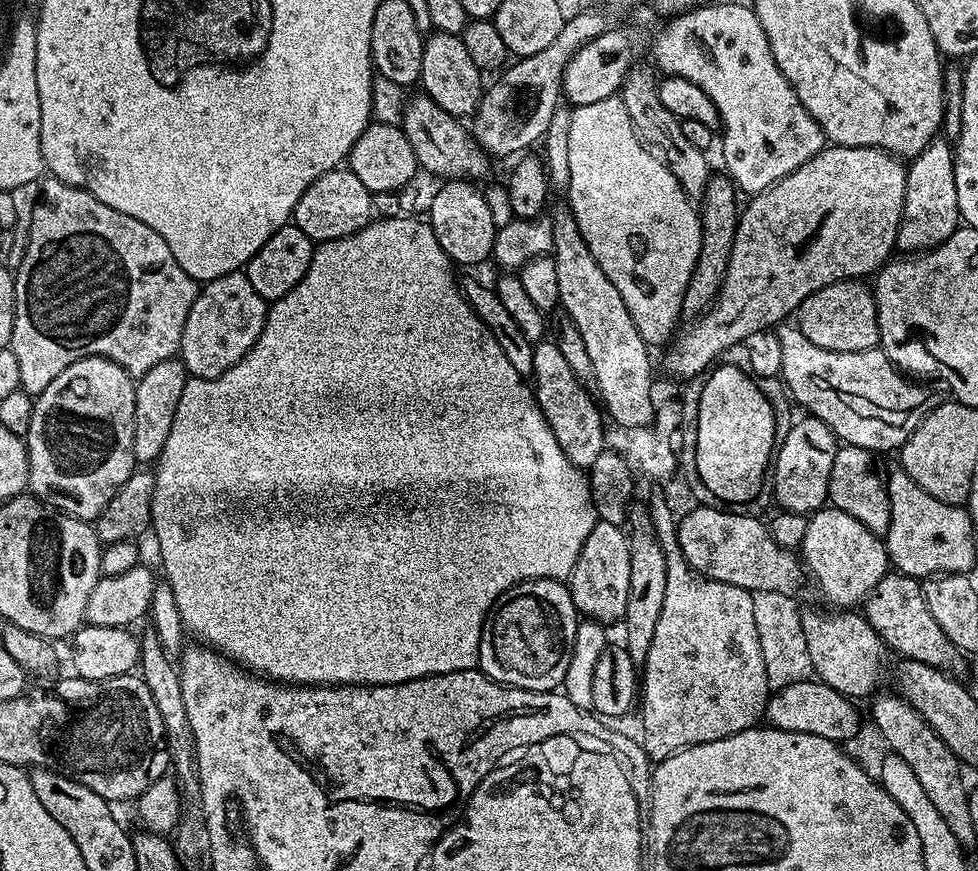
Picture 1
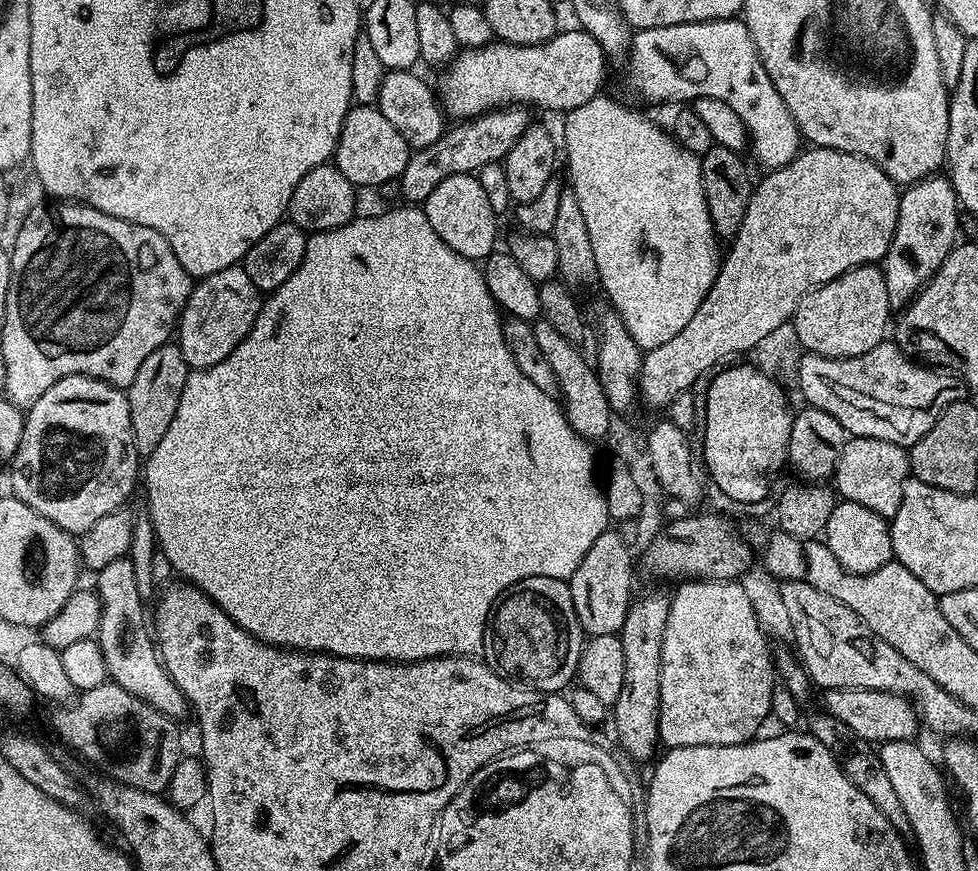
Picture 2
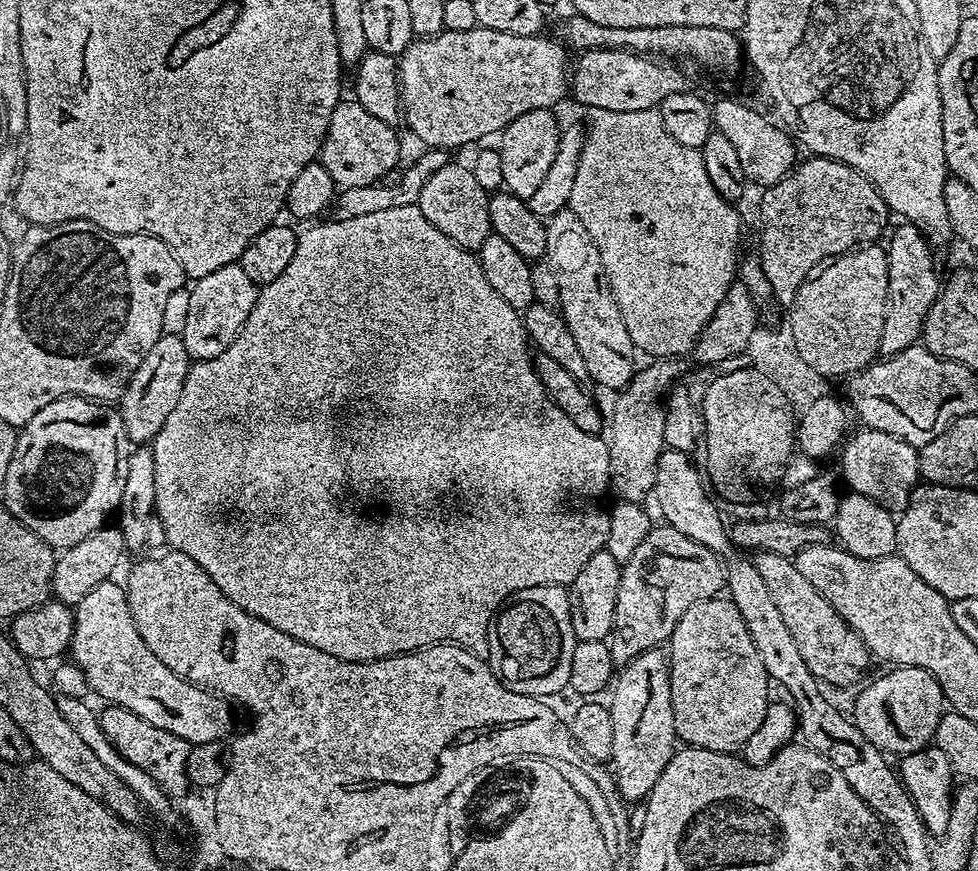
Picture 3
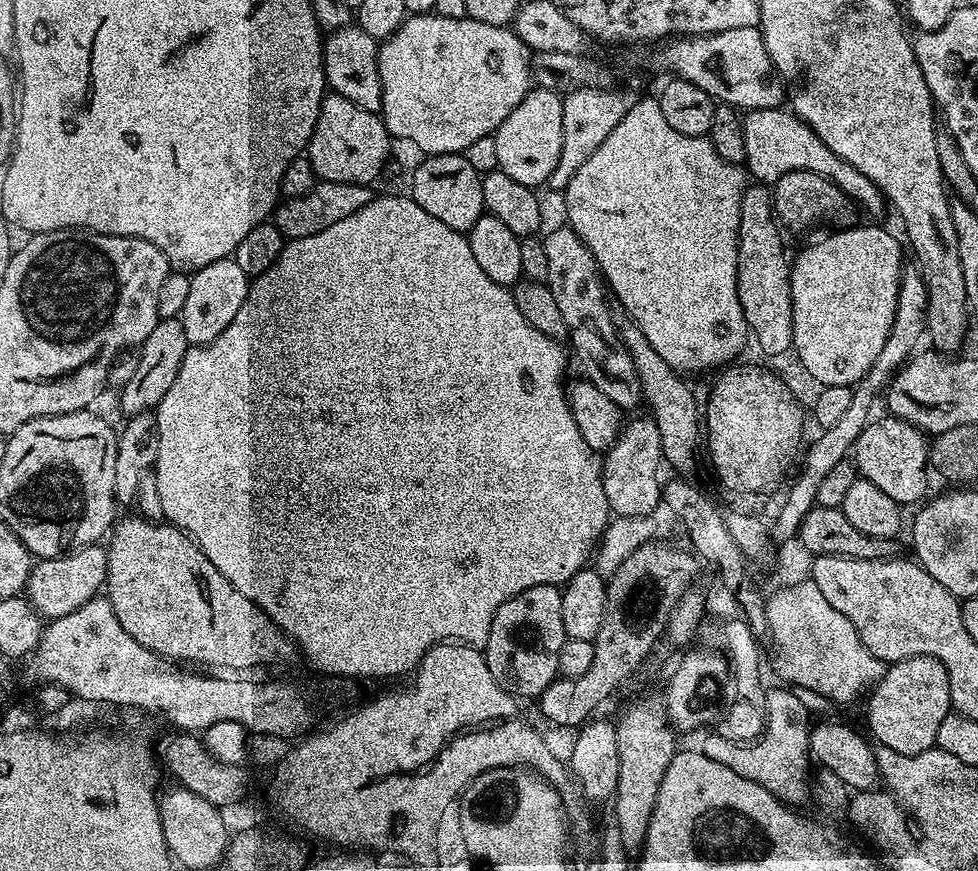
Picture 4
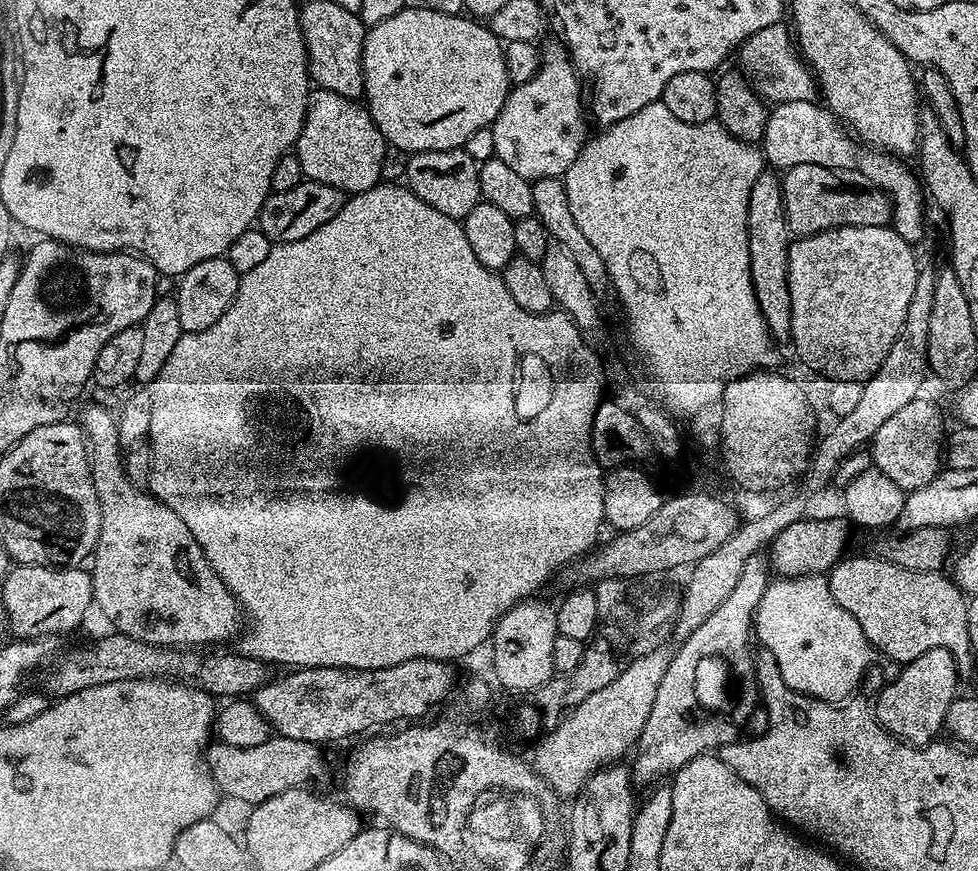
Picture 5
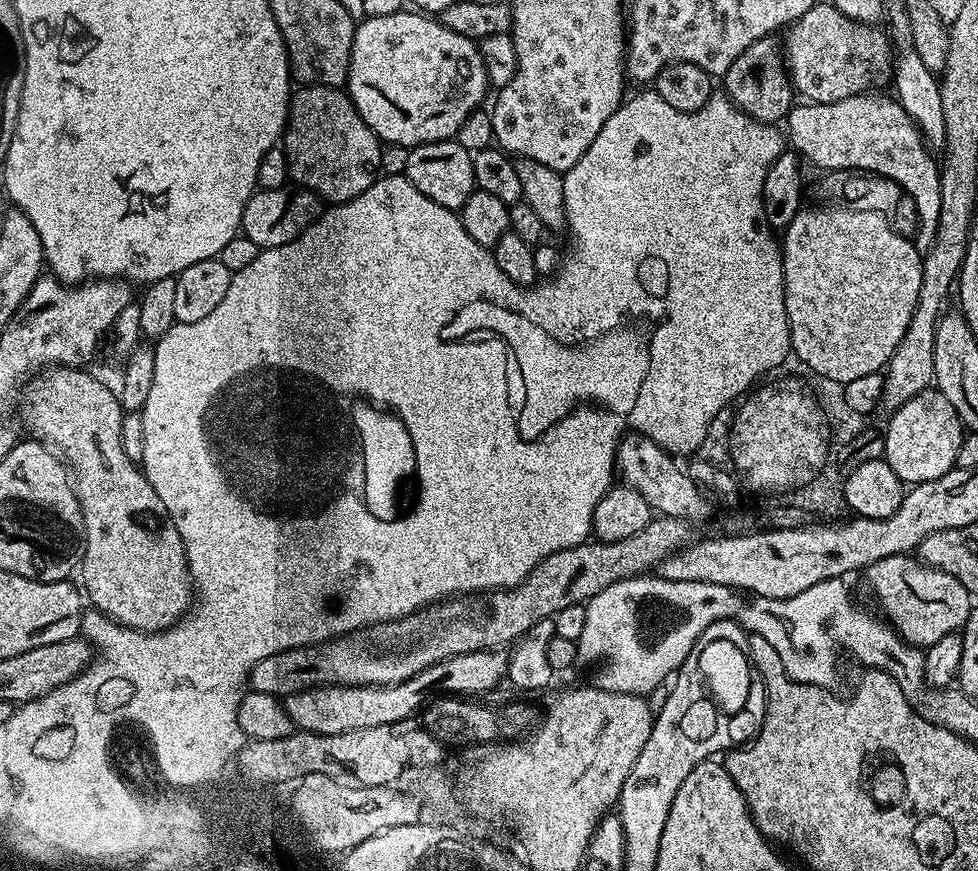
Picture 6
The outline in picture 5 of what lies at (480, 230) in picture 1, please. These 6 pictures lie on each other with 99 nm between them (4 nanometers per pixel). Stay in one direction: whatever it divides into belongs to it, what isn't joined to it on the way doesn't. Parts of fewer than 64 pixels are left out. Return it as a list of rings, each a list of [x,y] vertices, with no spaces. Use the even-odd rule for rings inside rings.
[[[463,148],[411,153],[408,158],[406,184],[412,189],[415,196],[422,198],[422,202],[426,202],[426,206],[438,210],[438,214],[446,214],[446,218],[454,218],[461,222],[466,218],[466,214],[470,214],[470,210],[474,210],[474,206],[481,203],[482,200],[480,195],[480,164],[474,158],[470,158],[470,154],[466,154]]]

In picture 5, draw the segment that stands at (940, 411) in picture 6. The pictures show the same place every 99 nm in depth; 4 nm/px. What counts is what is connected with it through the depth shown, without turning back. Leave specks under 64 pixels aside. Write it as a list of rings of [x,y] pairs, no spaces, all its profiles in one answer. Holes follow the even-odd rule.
[[[925,398],[902,406],[898,414],[892,415],[887,422],[882,422],[870,442],[872,463],[886,478],[898,482],[905,493],[914,491],[918,486],[926,486],[930,478],[942,468],[942,445],[946,440],[946,427],[940,412]]]

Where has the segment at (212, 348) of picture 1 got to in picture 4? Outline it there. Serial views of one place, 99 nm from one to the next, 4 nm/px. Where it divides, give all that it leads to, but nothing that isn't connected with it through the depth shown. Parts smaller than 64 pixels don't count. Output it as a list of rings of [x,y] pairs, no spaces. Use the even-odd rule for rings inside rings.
[[[234,258],[210,262],[210,266],[202,266],[191,273],[188,289],[184,292],[184,305],[178,311],[182,322],[182,330],[186,330],[189,345],[203,346],[214,342],[230,322],[234,322],[234,314],[242,310],[242,302],[248,297],[250,277],[238,267]]]

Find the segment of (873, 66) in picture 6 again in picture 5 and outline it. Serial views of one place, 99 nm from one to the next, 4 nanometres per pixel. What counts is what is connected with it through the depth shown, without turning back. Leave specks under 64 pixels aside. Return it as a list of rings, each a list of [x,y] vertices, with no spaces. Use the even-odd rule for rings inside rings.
[[[787,23],[771,24],[766,26],[766,30],[758,30],[758,34],[746,38],[746,42],[738,49],[739,56],[739,71],[754,85],[760,99],[769,105],[817,99],[816,78],[811,68],[804,63]]]

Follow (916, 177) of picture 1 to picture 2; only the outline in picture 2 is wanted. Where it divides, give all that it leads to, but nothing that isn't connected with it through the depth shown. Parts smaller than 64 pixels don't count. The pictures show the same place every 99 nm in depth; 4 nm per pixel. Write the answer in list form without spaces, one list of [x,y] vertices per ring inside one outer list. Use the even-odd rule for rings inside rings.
[[[947,175],[928,176],[916,184],[907,185],[901,191],[894,238],[882,261],[889,309],[904,309],[924,289],[928,279],[939,270],[942,262],[946,262],[946,258],[956,247],[956,232],[958,236],[961,228],[962,205],[956,199],[952,181]]]

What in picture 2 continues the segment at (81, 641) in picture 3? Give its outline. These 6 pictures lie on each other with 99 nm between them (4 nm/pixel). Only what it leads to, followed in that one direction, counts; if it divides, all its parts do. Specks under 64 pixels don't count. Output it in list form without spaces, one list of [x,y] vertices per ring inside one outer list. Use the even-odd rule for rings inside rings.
[[[128,558],[110,562],[110,566],[102,566],[95,573],[94,591],[100,598],[100,631],[98,643],[102,650],[102,658],[106,658],[108,680],[122,686],[122,690],[130,690],[142,702],[154,706],[164,716],[189,715],[190,705],[178,686],[164,669],[153,633],[144,625],[146,603],[138,596],[137,583],[134,580],[134,566]]]

